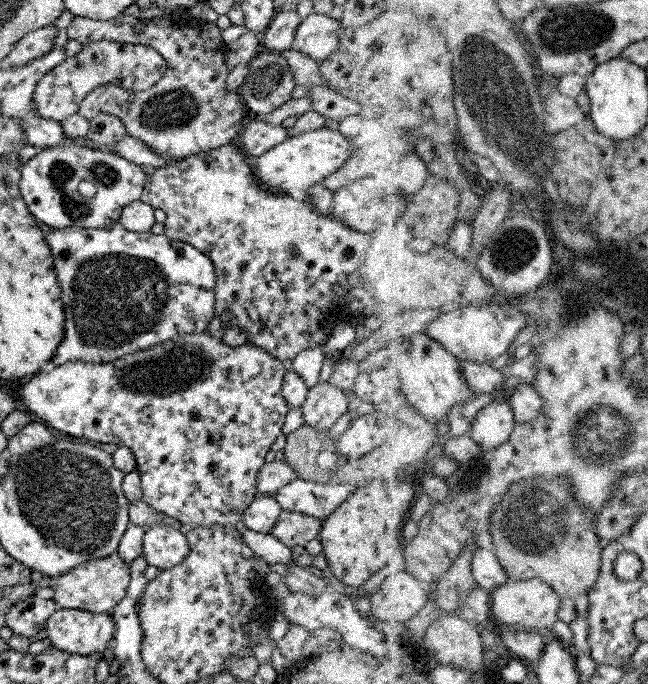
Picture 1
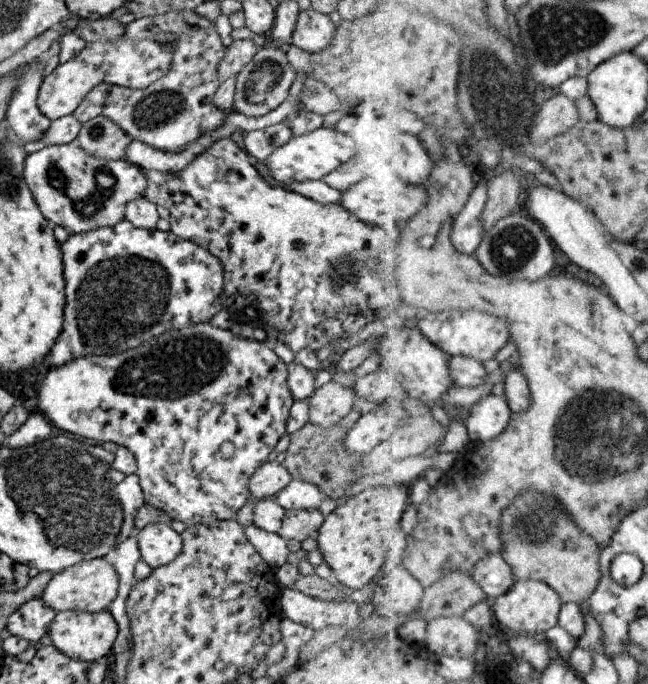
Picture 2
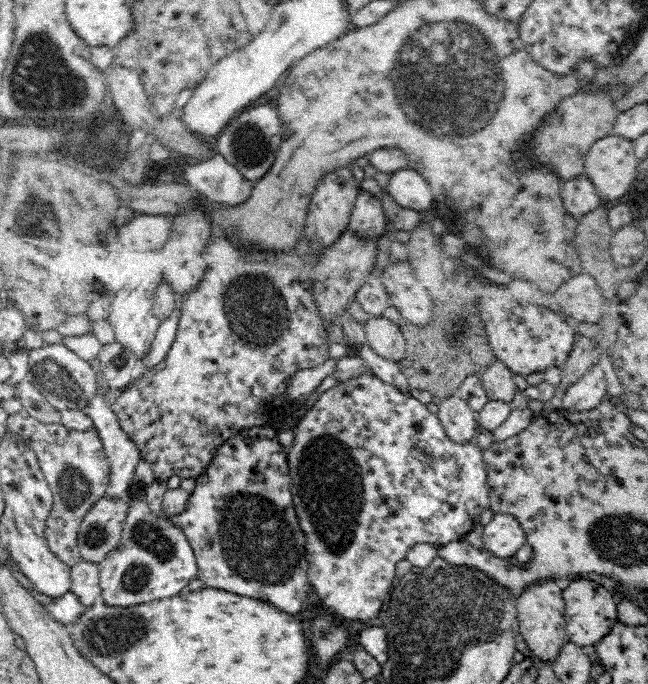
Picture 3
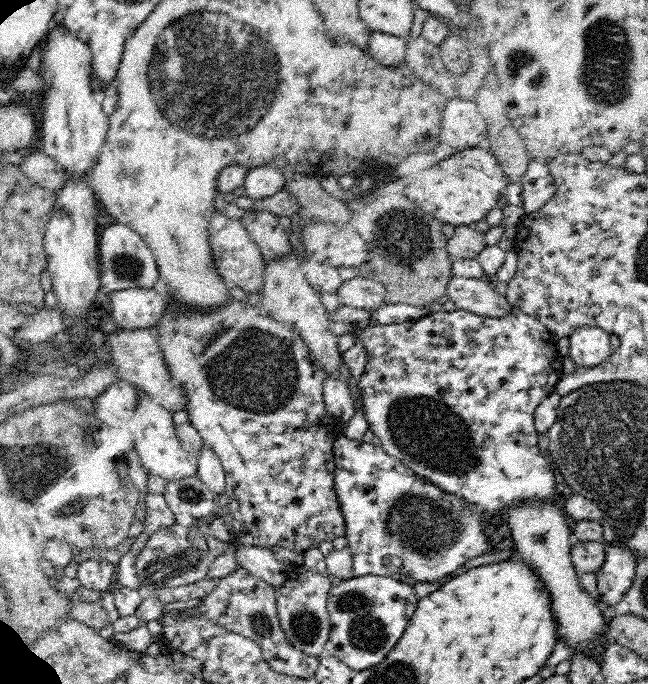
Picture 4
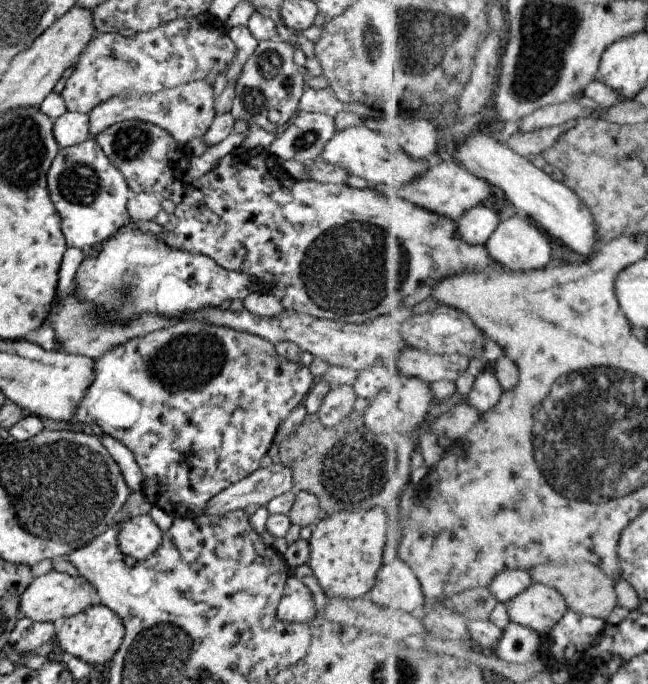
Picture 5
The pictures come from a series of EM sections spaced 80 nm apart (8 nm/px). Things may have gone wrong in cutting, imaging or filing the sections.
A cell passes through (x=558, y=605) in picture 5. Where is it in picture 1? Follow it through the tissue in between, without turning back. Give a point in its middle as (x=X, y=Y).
(x=531, y=605)

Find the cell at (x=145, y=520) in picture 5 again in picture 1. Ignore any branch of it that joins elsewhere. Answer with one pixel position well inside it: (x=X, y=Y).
(x=163, y=547)

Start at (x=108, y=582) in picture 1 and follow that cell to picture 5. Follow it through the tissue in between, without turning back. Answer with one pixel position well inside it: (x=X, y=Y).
(x=51, y=598)

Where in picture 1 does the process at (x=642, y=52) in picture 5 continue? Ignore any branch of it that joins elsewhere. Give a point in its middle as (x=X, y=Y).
(x=620, y=92)

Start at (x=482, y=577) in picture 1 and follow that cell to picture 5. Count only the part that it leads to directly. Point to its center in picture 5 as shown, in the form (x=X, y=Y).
(x=507, y=585)

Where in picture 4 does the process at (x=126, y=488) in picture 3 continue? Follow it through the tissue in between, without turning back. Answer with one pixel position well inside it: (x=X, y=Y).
(x=261, y=562)

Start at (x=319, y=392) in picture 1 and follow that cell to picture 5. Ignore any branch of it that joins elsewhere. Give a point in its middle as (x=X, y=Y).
(x=334, y=407)

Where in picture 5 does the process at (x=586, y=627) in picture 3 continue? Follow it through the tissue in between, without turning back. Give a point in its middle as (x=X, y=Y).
(x=95, y=635)

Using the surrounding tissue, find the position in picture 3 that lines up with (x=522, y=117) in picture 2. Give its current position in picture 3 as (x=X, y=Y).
(x=123, y=120)

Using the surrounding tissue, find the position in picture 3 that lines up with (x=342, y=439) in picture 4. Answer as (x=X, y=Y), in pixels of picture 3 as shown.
(x=265, y=421)

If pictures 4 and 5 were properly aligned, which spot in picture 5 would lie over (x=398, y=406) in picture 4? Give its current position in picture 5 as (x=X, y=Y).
(x=227, y=356)

